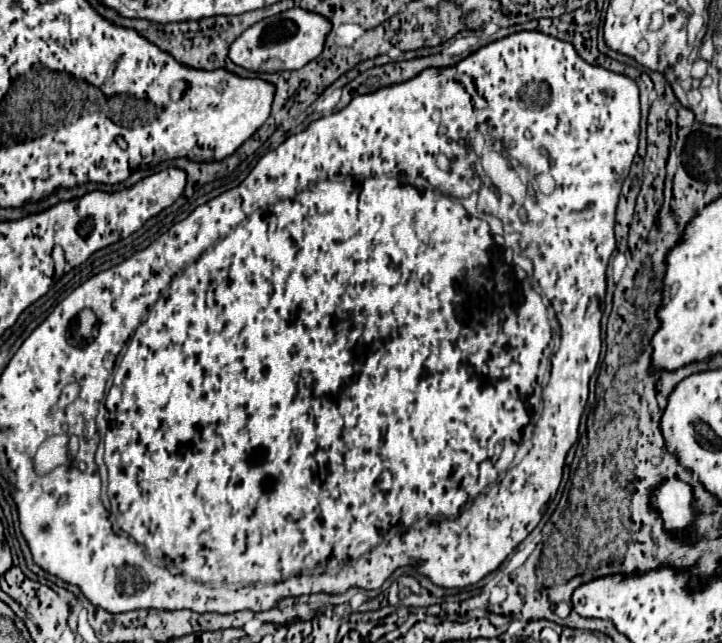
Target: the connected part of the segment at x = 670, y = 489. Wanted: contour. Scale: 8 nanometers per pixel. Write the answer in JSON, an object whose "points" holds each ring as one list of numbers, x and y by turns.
{"points":[[666,480,654,492,654,506,672,532,688,528,692,522,692,488,680,480]]}

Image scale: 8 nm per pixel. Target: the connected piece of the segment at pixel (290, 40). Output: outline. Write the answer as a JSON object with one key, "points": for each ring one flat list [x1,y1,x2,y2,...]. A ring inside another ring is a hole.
{"points":[[290,8,282,14,264,18,262,22,250,26,230,46,230,58,238,66,244,66,254,72,298,70,322,54,330,30,332,22,328,22,328,18,324,18,322,14,308,14,308,10]]}

